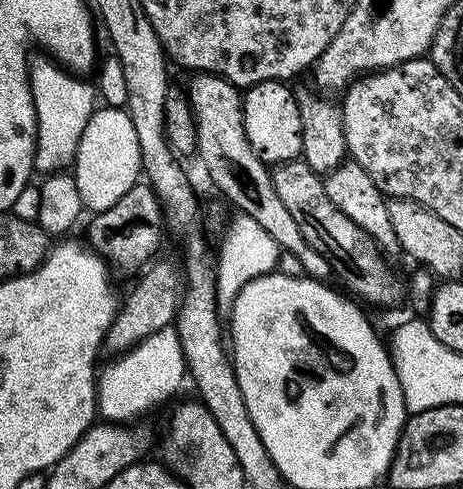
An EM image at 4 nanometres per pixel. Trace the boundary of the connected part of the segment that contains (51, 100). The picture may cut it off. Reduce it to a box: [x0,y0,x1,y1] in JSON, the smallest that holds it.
[33,59,97,173]

